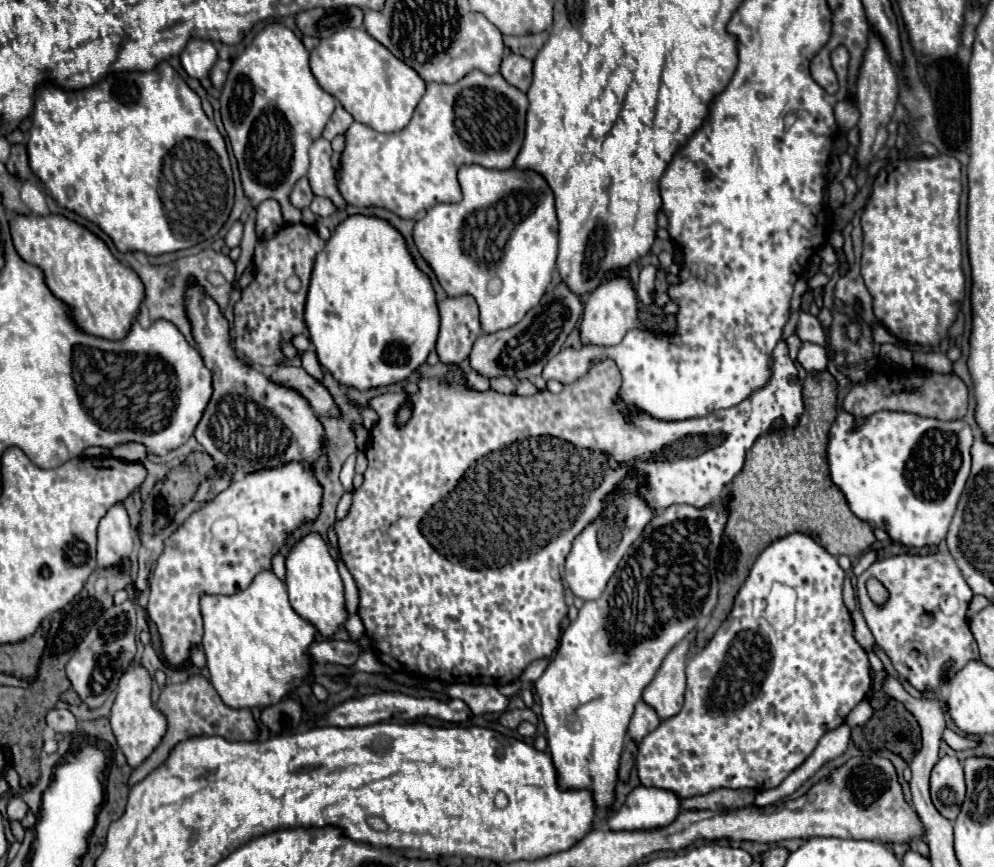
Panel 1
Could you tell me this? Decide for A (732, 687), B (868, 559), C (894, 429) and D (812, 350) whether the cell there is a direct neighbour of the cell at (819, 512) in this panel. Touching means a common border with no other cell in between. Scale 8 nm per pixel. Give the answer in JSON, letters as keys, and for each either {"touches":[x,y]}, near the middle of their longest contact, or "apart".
{"A":{"touches":[755,561]},"B":{"touches":[864,552]},"C":{"touches":[835,483]},"D":{"touches":[817,371]}}

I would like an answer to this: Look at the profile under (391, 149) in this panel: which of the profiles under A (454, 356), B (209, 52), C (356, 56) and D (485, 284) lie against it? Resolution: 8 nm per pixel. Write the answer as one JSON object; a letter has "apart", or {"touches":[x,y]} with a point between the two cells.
{"A":"apart","B":"apart","C":{"touches":[402,127]},"D":{"touches":[460,185]}}

